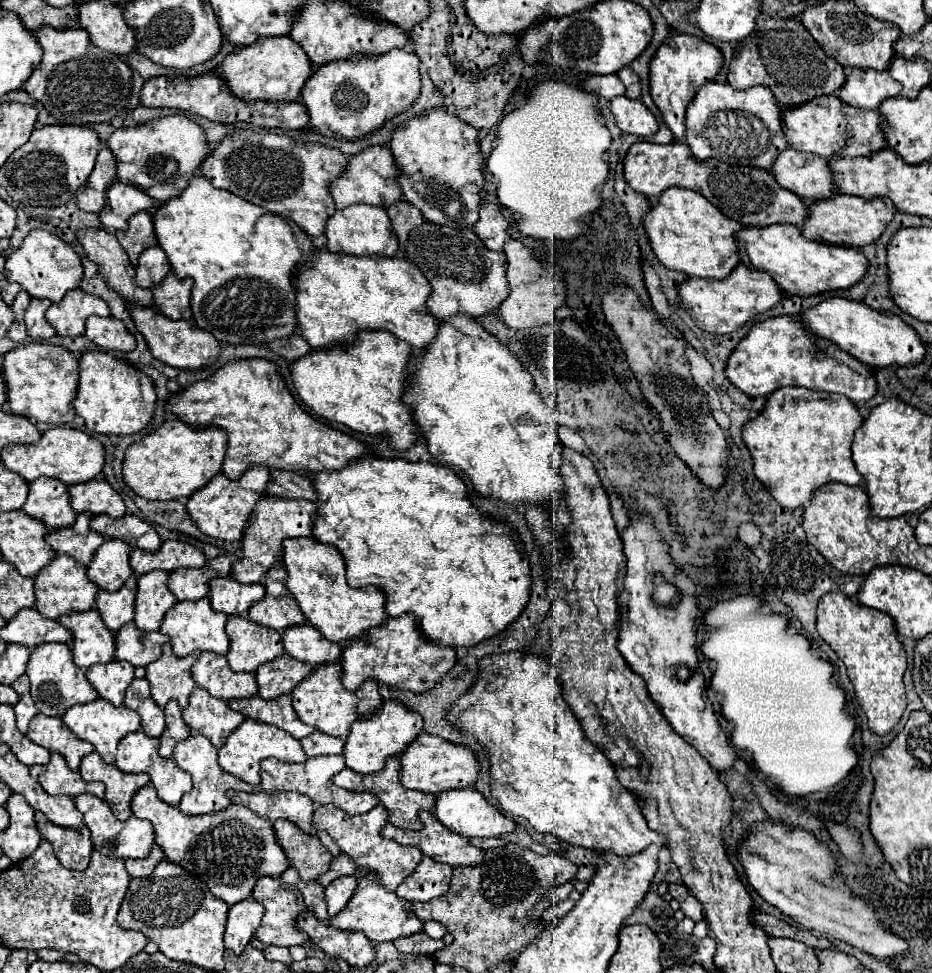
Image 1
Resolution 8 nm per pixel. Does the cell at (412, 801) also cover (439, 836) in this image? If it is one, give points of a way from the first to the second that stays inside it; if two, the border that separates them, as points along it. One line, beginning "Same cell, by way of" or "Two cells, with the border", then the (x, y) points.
Two cells, with the border (389, 823), (404, 830), (418, 831), (423, 828), (423, 822), (420, 820), (419, 813), (421, 811), (433, 812)

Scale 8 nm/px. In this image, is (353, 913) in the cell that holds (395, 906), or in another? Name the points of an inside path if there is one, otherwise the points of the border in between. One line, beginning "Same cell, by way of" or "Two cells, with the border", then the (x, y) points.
Same cell, by way of (385, 911)

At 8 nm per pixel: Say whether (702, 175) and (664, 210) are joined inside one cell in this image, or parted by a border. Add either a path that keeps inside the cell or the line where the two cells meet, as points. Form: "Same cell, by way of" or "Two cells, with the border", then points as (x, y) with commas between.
Two cells, with the border (658, 197), (662, 192), (674, 186), (695, 190), (698, 194), (704, 196), (706, 200), (709, 200), (709, 203), (719, 208), (724, 216), (735, 220)

